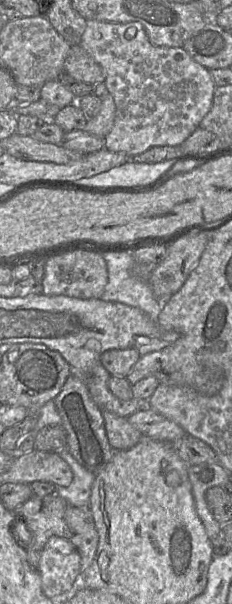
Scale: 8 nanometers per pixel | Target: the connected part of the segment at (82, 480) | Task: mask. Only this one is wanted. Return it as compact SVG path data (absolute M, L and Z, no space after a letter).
M67 448L56 453L59 453L73 473L71 484L67 487L57 486L56 494L64 498L70 506L89 508L91 487L95 475L82 467Z

